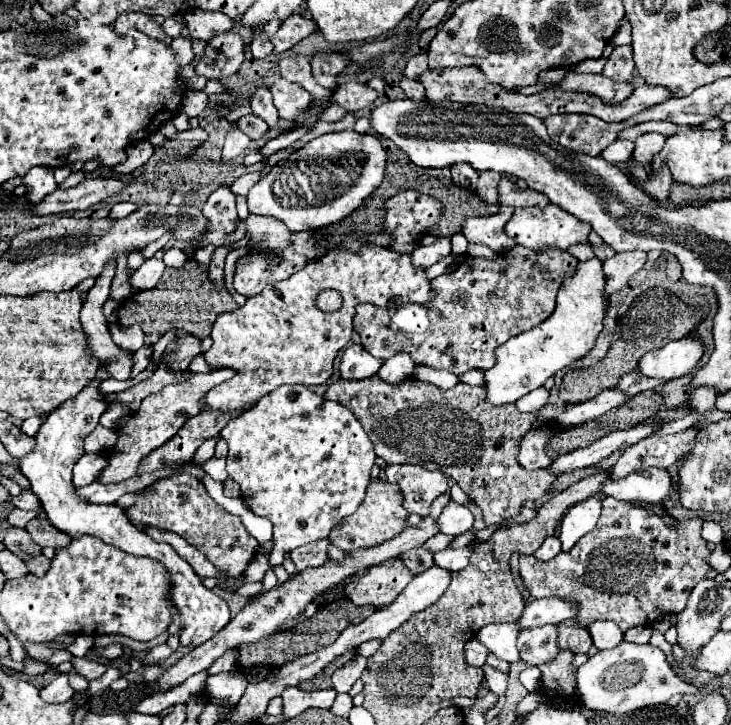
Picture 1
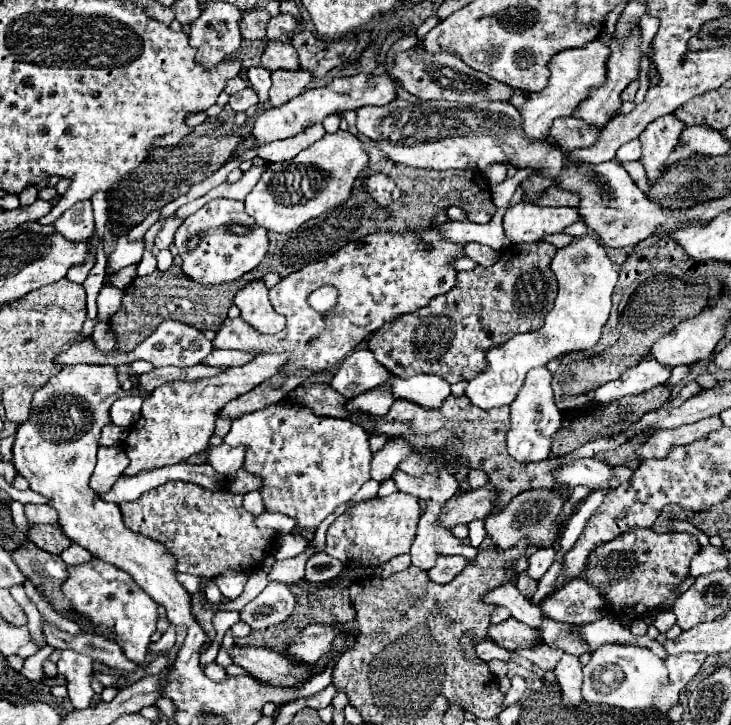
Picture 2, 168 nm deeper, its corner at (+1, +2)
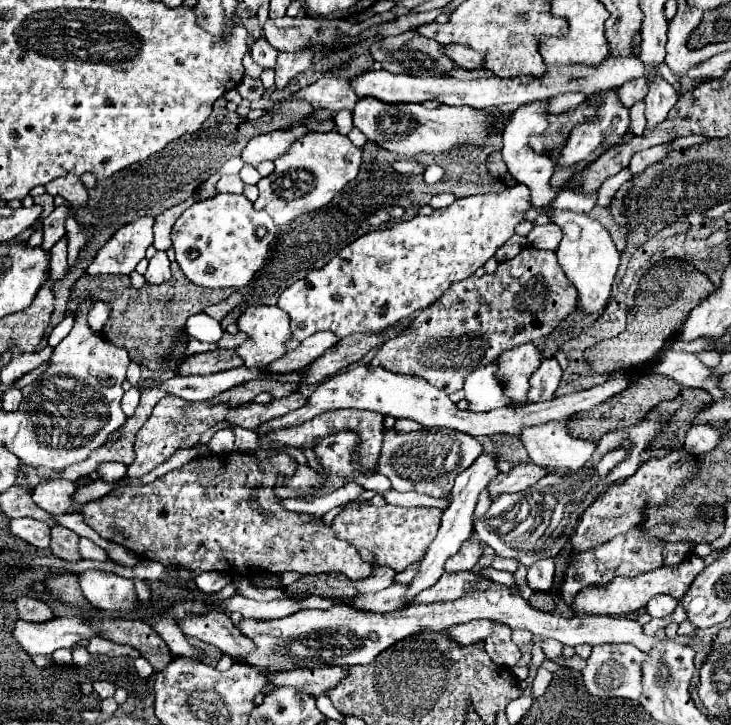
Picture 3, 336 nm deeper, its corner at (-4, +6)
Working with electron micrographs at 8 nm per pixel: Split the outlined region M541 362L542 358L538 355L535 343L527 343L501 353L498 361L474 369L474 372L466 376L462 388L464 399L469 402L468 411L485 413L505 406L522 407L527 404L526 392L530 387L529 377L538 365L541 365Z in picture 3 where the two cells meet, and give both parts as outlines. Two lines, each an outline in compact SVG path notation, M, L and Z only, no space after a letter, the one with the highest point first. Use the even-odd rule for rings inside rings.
M535 343L521 344L499 355L500 378L504 381L505 393L512 397L512 407L527 404L526 392L529 391L529 377L541 365Z
M494 361L466 376L462 392L469 402L468 411L485 413L512 405L512 397L505 393L499 373L500 363Z

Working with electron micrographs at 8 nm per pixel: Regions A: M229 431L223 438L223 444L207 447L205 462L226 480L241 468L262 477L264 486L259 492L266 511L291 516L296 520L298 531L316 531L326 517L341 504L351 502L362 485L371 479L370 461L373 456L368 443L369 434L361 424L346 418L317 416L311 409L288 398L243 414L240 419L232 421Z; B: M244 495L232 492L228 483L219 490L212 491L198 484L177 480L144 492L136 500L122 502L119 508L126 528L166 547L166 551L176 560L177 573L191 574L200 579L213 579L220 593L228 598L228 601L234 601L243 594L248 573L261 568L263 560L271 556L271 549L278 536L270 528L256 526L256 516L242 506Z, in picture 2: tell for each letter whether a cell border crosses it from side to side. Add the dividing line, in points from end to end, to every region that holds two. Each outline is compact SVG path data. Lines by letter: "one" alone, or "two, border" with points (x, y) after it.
A: two, border (223, 444), (227, 443), (232, 446), (240, 444), (245, 447), (242, 467)
B: two, border (247, 574), (244, 571), (227, 570), (220, 572), (212, 578)

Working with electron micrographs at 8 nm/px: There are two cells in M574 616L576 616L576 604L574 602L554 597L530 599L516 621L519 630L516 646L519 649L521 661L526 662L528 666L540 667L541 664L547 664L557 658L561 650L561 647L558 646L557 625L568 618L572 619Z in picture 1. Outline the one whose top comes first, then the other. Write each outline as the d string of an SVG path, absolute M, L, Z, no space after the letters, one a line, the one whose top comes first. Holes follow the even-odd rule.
M559 598L530 599L519 619L518 630L541 627L541 625L560 625L561 621L576 616L576 604Z
M541 625L541 627L520 630L516 640L520 659L528 666L547 664L560 654L558 646L557 625Z

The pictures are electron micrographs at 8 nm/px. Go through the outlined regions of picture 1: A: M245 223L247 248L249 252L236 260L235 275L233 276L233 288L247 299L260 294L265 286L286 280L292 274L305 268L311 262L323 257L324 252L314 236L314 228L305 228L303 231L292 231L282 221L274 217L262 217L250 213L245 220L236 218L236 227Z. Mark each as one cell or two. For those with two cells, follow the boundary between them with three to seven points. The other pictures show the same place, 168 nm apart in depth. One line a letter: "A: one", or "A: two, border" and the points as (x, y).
A: one

